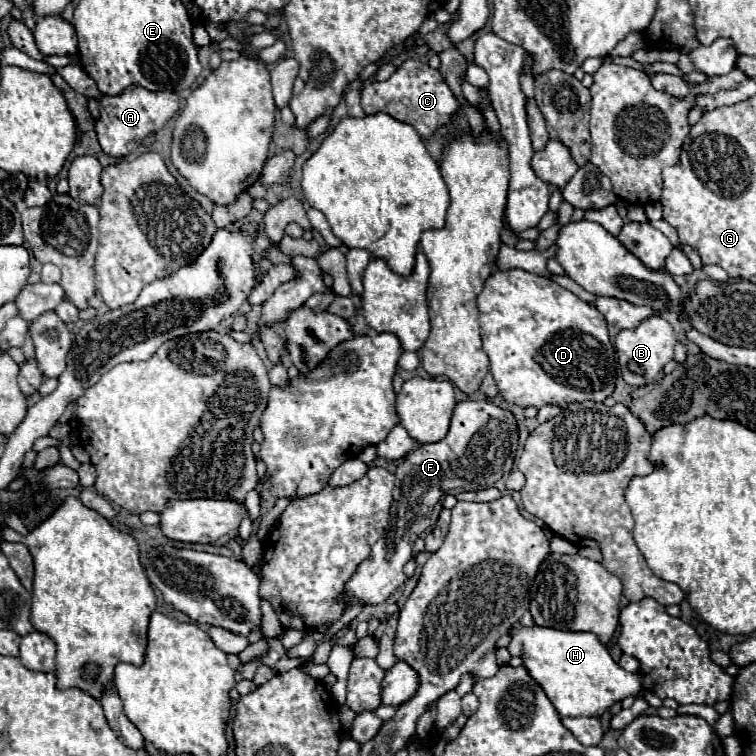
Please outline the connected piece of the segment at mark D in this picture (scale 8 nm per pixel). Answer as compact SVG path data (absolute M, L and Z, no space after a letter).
M497 270L493 272L483 286L483 292L477 296L479 302L479 326L481 326L481 340L483 340L483 350L489 356L491 362L491 374L495 378L495 384L499 388L499 394L509 402L509 404L517 404L517 406L535 406L535 408L543 408L547 404L559 406L559 408L567 408L571 402L603 402L607 396L613 394L615 390L615 378L617 378L617 362L615 362L615 350L613 344L609 340L609 332L607 332L607 320L605 316L601 316L601 312L593 306L587 304L583 300L579 300L573 292L561 288L559 284L555 284L549 278L525 272L525 270Z

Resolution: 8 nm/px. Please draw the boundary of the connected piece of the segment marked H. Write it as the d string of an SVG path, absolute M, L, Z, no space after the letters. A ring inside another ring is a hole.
M517 626L511 630L511 634L513 640L507 646L511 656L523 658L531 678L539 682L561 716L601 716L615 702L621 702L627 696L637 696L643 690L641 680L631 672L625 672L591 632L563 632L541 626Z

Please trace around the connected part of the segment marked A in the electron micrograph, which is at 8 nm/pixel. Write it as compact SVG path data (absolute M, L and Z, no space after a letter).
M129 86L123 94L101 96L99 120L95 122L95 132L101 144L101 150L109 156L123 158L131 154L145 136L161 130L177 112L179 102L175 92L149 92L141 86Z

